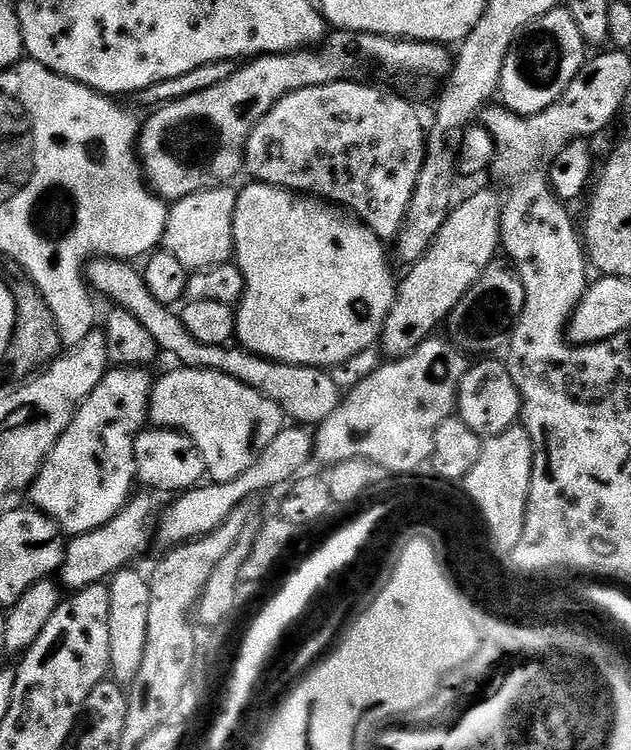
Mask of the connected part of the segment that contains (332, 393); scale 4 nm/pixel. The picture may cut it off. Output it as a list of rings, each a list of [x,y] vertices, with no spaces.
[[[97,258],[88,262],[86,279],[93,293],[101,292],[109,296],[117,308],[124,308],[142,326],[146,326],[150,338],[154,338],[157,349],[161,353],[169,352],[185,368],[205,368],[226,374],[246,386],[261,392],[270,402],[274,402],[284,411],[289,421],[300,426],[319,426],[323,420],[330,418],[342,399],[342,388],[331,380],[329,373],[314,366],[298,366],[297,364],[283,364],[270,358],[262,358],[253,352],[247,352],[239,346],[206,346],[198,342],[186,330],[179,315],[169,305],[158,302],[154,294],[146,286],[139,267],[133,266],[126,260],[109,260]]]

